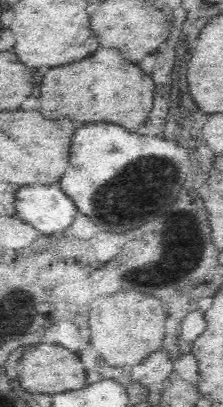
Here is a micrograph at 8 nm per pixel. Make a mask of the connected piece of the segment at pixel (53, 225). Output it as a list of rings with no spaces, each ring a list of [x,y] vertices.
[[[57,183],[29,185],[17,191],[17,217],[41,233],[63,233],[77,215],[77,207]]]

